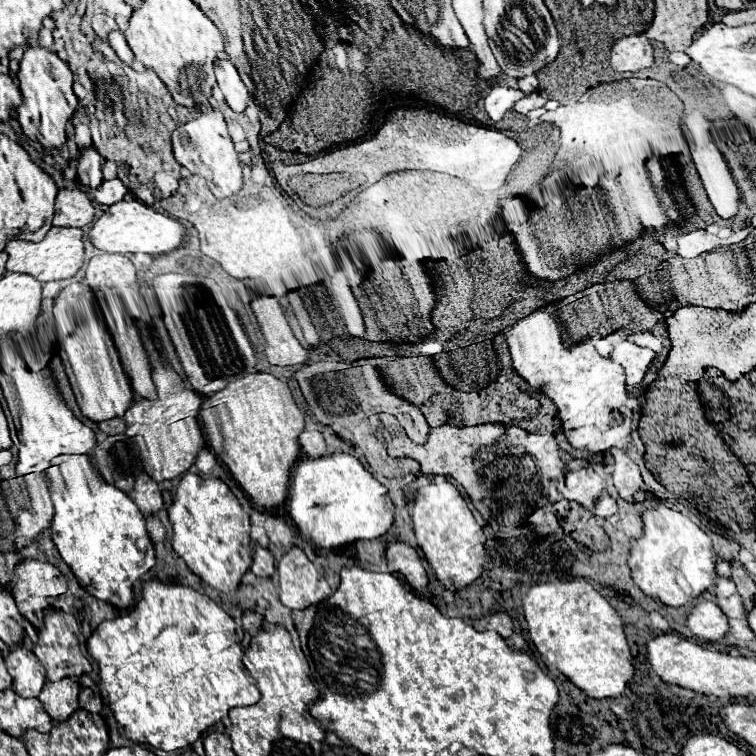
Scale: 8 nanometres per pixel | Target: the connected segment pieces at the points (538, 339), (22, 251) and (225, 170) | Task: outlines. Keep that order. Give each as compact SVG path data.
M542 308L510 326L506 342L514 370L556 404L564 436L572 448L604 452L616 446L628 450L632 442L632 410L640 408L640 404L628 396L624 368L618 362L600 356L592 340L566 346L562 322Z
M52 226L42 242L28 242L28 240L10 240L6 244L8 272L24 272L34 276L40 282L48 280L62 280L72 278L84 264L84 244L82 244L82 230L80 228L60 228Z
M212 110L208 114L198 116L196 120L190 120L186 124L180 124L172 132L172 146L174 146L174 156L176 160L188 168L192 174L202 176L210 188L210 192L218 198L230 198L242 188L242 168L238 160L238 152L232 146L232 138L228 134L226 122L222 112Z

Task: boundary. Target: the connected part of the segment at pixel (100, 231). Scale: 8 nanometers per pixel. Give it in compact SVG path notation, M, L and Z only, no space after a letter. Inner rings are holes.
M130 198L130 200L120 200L112 204L92 226L92 244L98 250L104 252L116 252L116 254L134 254L134 252L146 252L146 254L164 254L172 252L182 244L184 236L184 226L174 220L172 216L160 214L154 208L146 206L144 202Z

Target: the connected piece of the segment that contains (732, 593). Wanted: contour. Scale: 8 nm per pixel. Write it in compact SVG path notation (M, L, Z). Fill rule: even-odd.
M718 578L718 582L716 582L716 602L728 618L744 618L746 616L742 598L740 598L736 586L732 584L732 580Z

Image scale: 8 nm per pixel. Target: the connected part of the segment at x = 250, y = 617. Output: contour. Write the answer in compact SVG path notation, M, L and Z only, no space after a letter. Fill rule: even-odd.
M244 612L242 614L242 626L246 632L250 632L254 636L262 626L262 616L256 612Z

